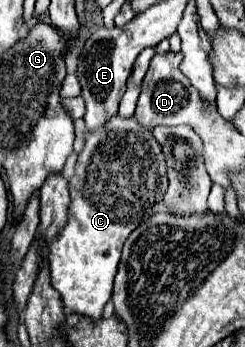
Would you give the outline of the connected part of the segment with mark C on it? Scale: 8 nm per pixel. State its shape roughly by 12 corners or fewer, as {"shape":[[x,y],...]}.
{"shape":[[116,115],[86,137],[50,245],[64,309],[94,321],[122,245],[166,191],[160,145]]}

